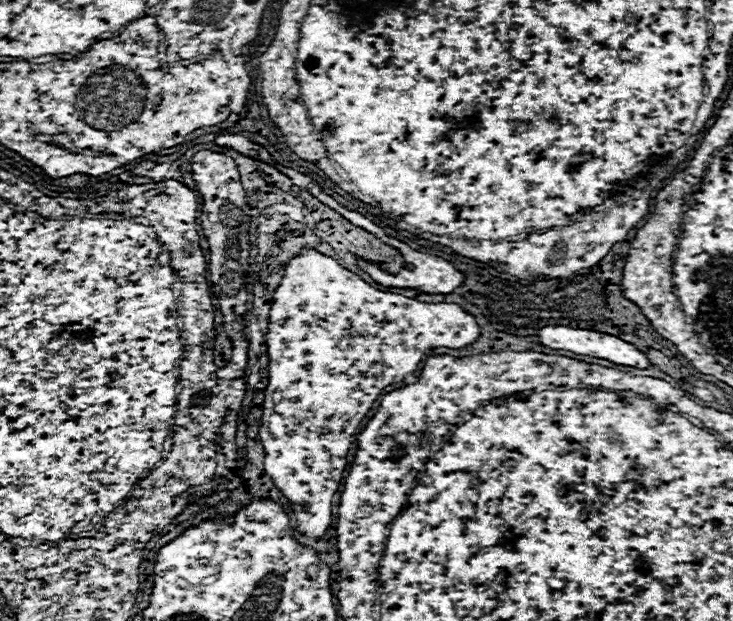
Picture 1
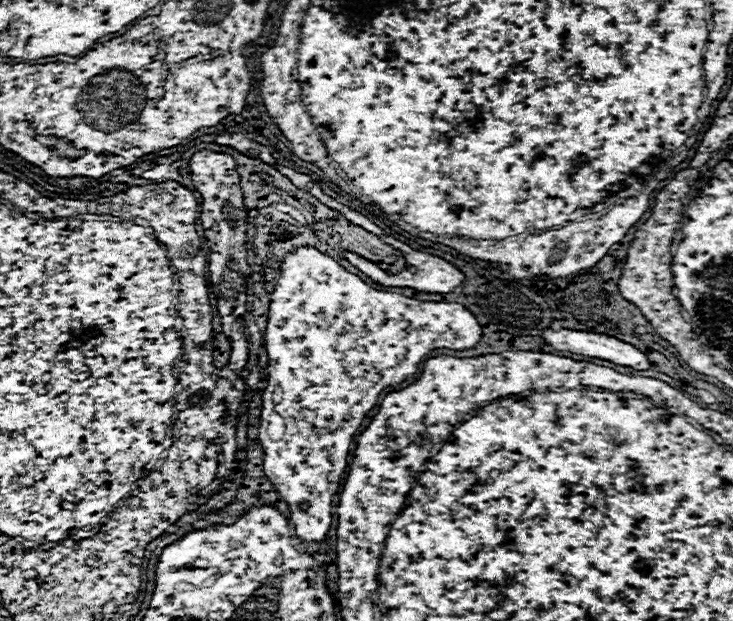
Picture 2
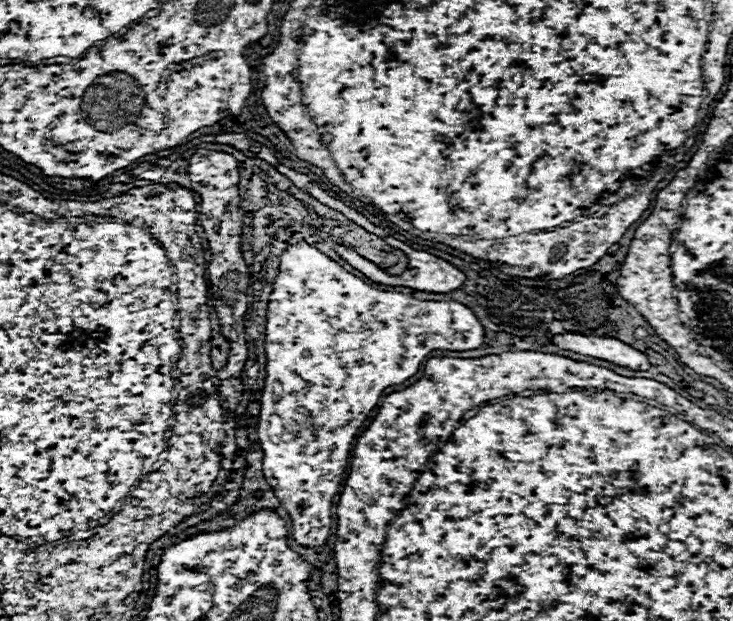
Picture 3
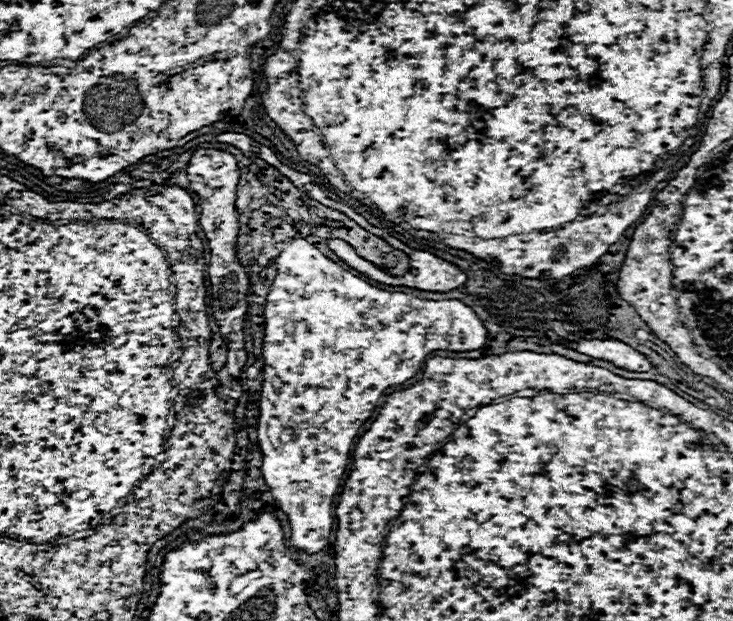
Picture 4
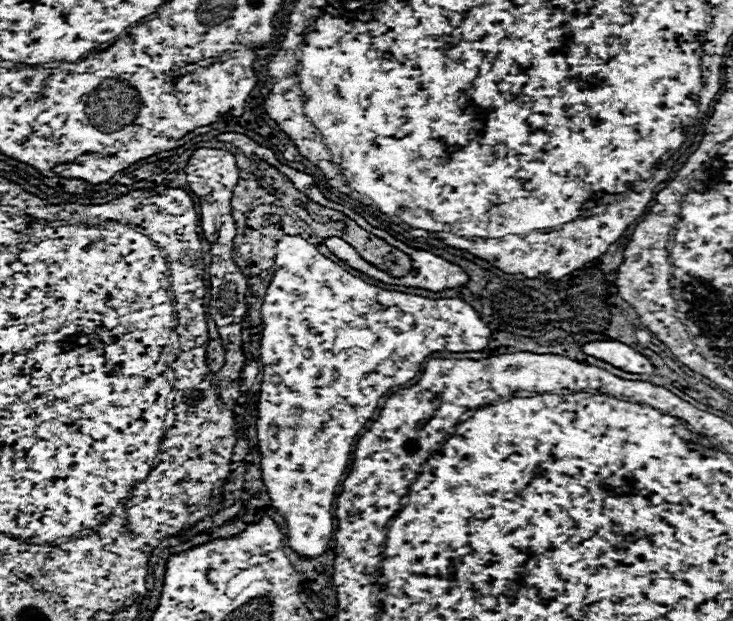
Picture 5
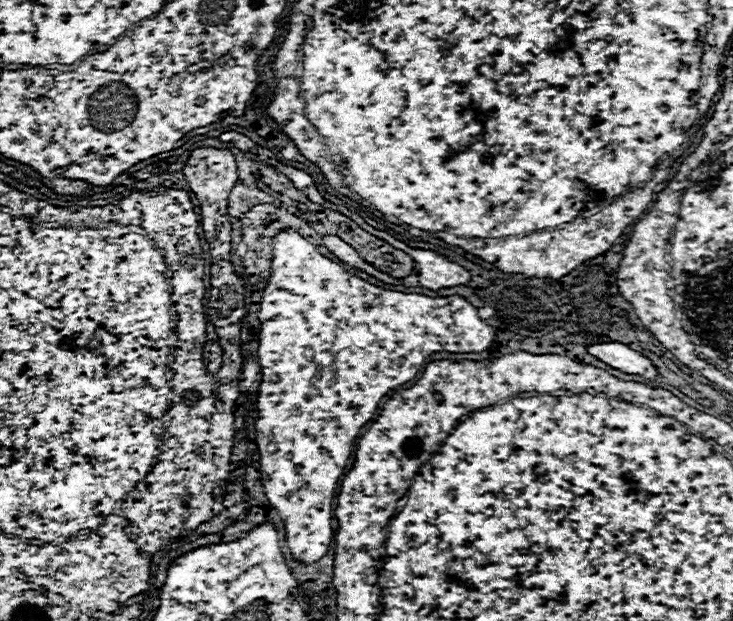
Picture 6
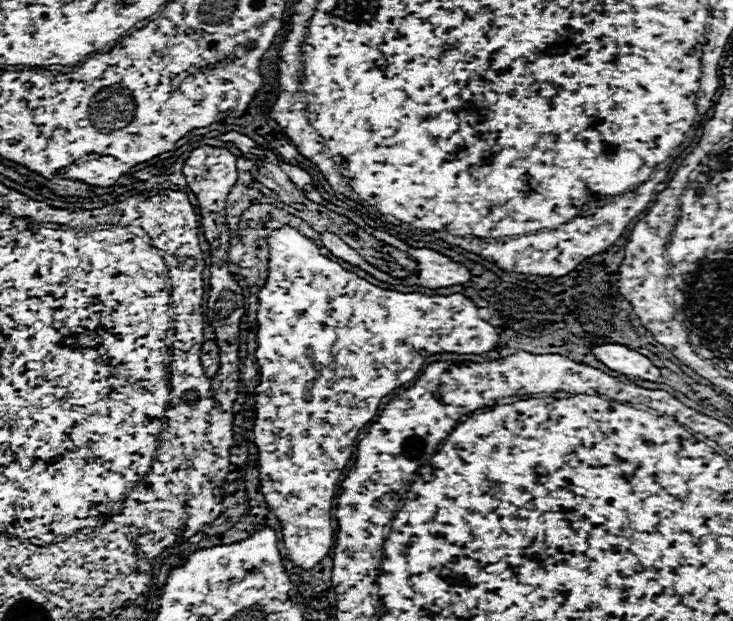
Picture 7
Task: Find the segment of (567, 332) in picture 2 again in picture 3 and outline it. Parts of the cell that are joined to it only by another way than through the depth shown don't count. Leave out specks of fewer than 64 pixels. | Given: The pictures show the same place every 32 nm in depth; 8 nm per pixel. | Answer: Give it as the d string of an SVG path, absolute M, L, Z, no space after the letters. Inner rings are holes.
M562 332L562 334L550 334L550 342L558 346L560 350L570 350L576 354L592 356L598 360L612 362L616 366L624 366L630 370L650 370L650 362L646 354L640 350L632 348L630 344L618 340L618 338L608 338L608 336L588 336L580 332Z

